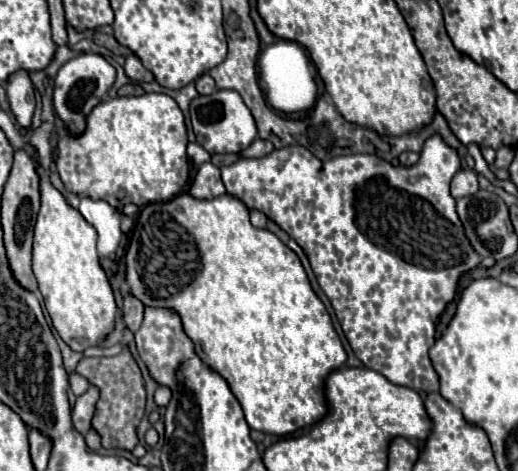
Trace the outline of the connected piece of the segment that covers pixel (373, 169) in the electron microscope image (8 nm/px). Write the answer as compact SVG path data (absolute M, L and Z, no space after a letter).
M435 135L425 141L421 157L413 167L401 167L401 165L393 167L391 163L381 161L375 155L343 155L343 157L335 157L329 161L319 161L309 149L305 149L301 145L291 145L291 147L283 147L279 151L273 151L261 159L239 159L237 163L233 163L229 167L221 167L221 177L223 177L225 189L229 195L243 201L247 205L247 209L257 209L257 211L265 213L285 233L289 233L289 237L295 239L297 245L305 251L309 263L311 263L311 269L317 277L317 283L323 289L323 293L327 295L327 299L331 301L337 321L339 321L353 353L365 363L365 367L381 373L395 385L403 385L403 387L423 391L423 393L433 393L433 391L439 391L439 377L437 377L437 371L433 369L433 363L429 361L429 349L433 347L433 341L435 341L435 321L453 303L453 299L459 291L461 275L465 275L473 267L481 265L481 255L473 249L473 245L469 245L461 219L455 211L455 199L449 193L449 183L459 169L461 169L461 163L459 163L459 155L455 153L455 149L447 147L443 143L443 139L439 135Z

